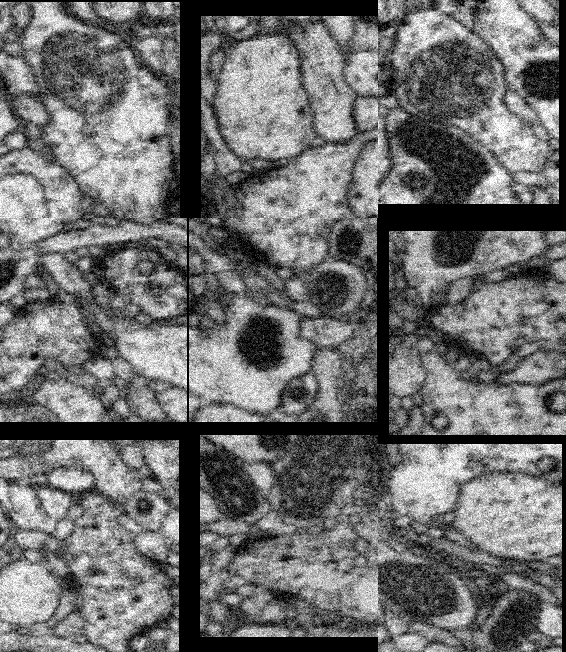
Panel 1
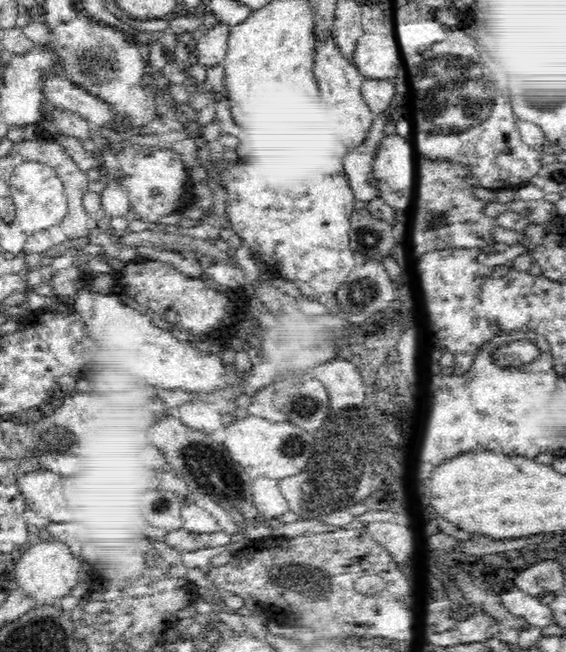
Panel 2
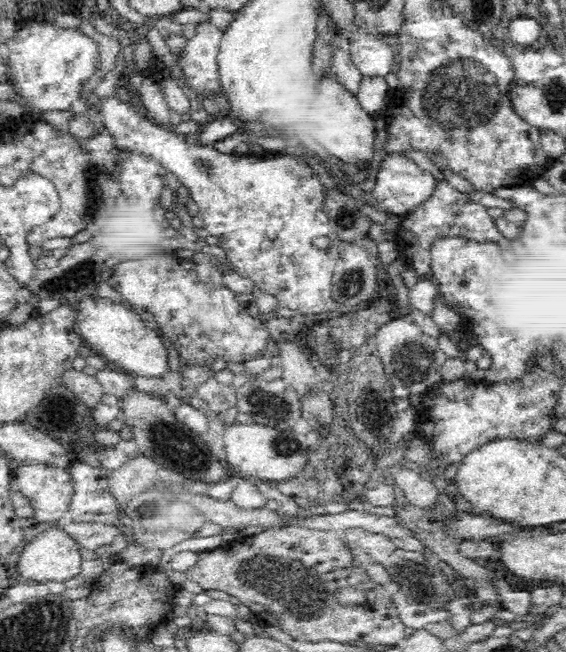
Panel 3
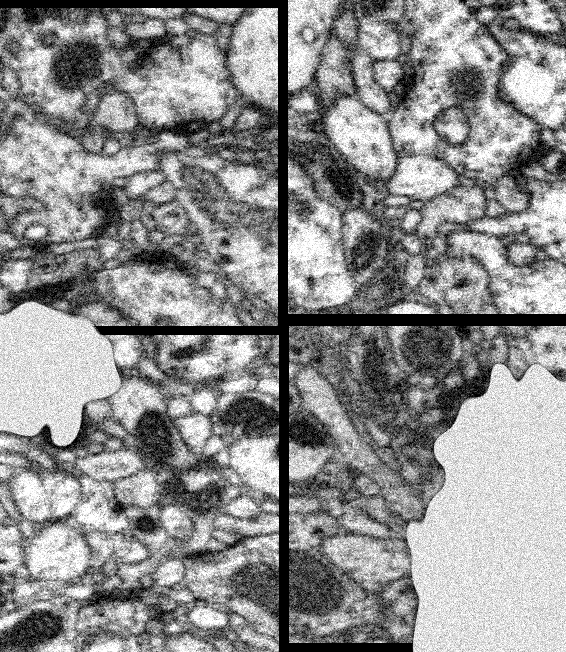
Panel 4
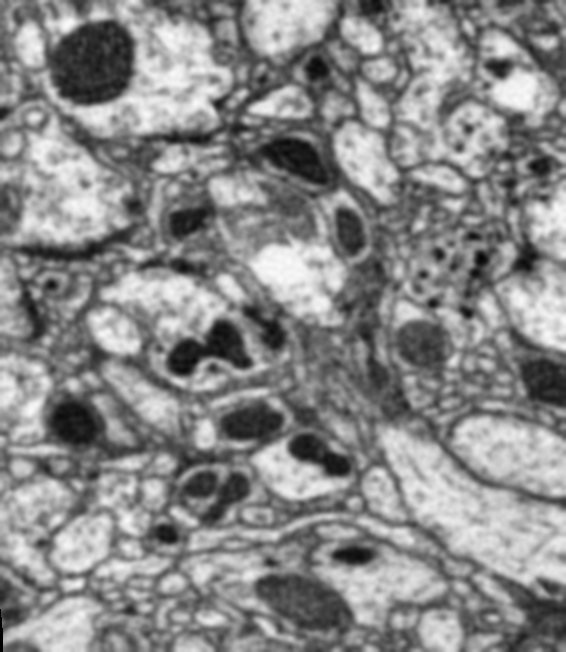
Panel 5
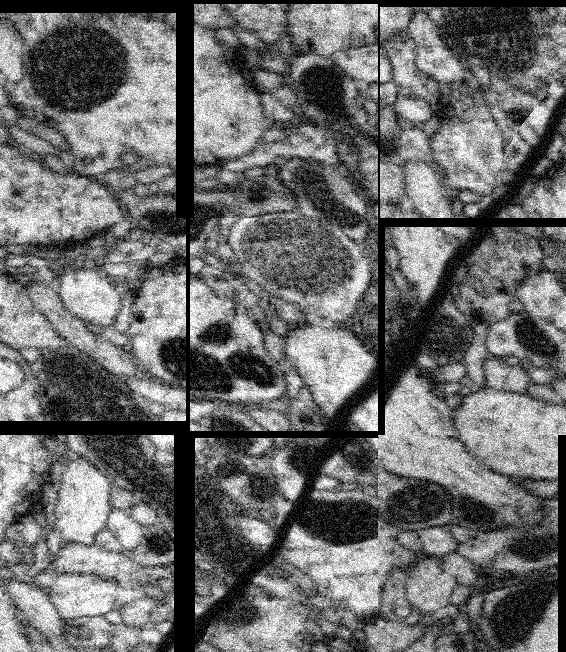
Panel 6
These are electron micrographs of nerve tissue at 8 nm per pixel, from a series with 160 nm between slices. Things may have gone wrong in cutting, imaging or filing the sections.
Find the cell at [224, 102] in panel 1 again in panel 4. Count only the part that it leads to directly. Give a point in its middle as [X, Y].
[273, 44]

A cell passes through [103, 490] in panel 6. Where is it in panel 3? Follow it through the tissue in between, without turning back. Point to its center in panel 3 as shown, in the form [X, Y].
[51, 557]

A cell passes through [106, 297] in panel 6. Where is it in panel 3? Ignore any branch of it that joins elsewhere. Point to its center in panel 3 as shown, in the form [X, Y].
[111, 331]

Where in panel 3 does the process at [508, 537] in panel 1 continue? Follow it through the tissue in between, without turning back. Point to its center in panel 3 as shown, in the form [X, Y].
[529, 485]

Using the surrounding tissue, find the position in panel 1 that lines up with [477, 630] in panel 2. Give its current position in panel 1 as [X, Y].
[490, 639]

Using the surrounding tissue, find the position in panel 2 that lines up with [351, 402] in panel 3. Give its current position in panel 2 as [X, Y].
[377, 401]

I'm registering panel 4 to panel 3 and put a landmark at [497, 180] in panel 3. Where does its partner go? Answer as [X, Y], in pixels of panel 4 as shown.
[501, 168]

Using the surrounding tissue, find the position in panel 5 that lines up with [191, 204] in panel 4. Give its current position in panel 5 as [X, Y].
[206, 207]

